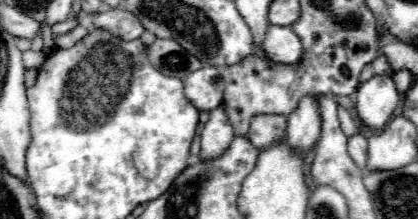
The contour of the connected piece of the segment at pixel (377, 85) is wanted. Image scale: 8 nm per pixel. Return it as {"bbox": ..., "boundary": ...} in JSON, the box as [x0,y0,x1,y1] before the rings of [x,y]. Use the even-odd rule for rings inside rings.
{"bbox":[357,76,399,130],"boundary":[[[373,76],[357,88],[357,116],[361,124],[383,130],[399,106],[399,92],[391,76]]]}

